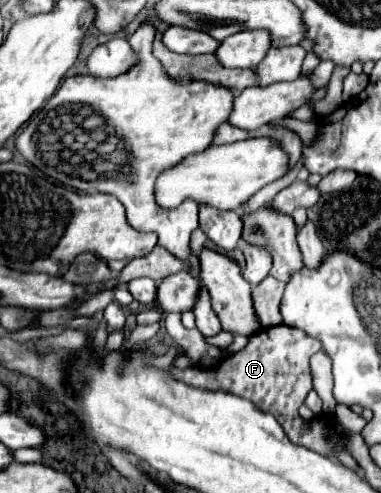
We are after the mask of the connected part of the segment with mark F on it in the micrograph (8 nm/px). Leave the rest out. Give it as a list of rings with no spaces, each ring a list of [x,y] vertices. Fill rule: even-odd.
[[[276,325],[272,329],[260,329],[256,335],[250,337],[250,343],[246,349],[226,357],[218,367],[214,369],[172,369],[174,377],[180,377],[182,381],[188,381],[190,385],[202,385],[204,389],[212,391],[230,391],[232,395],[244,397],[252,401],[260,411],[270,413],[276,417],[276,421],[282,425],[284,433],[290,441],[296,445],[304,445],[316,453],[328,455],[326,445],[336,445],[336,449],[342,449],[340,439],[334,437],[334,433],[328,433],[324,425],[308,423],[298,415],[298,407],[304,403],[308,391],[312,389],[312,377],[310,377],[310,365],[308,359],[320,351],[320,341],[304,333],[302,329],[288,327],[288,325]]]

